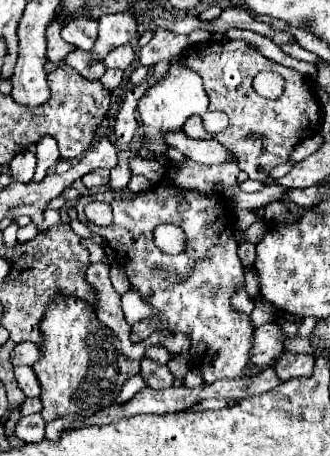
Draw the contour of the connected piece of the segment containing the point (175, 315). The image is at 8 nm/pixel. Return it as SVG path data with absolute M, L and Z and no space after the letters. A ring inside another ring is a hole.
M186 160L184 164L170 164L162 182L152 190L138 194L134 200L114 200L114 192L104 192L102 196L80 196L76 202L78 220L108 240L108 246L114 250L118 262L128 274L130 288L160 314L160 320L146 318L134 324L130 340L142 342L156 332L156 328L184 332L190 336L192 344L206 346L202 356L202 366L206 366L202 368L204 382L214 382L218 378L242 378L246 376L244 368L250 366L248 352L252 348L254 328L250 326L246 314L238 314L230 306L232 292L244 284L244 266L238 260L232 216L228 208L224 208L222 198L214 192L216 182L234 186L238 172L240 168L236 160L222 166L202 166ZM98 198L110 202L114 212L112 224L106 228L88 222L84 214L84 206ZM158 224L174 224L184 230L186 250L182 254L170 256L156 248L154 230Z

